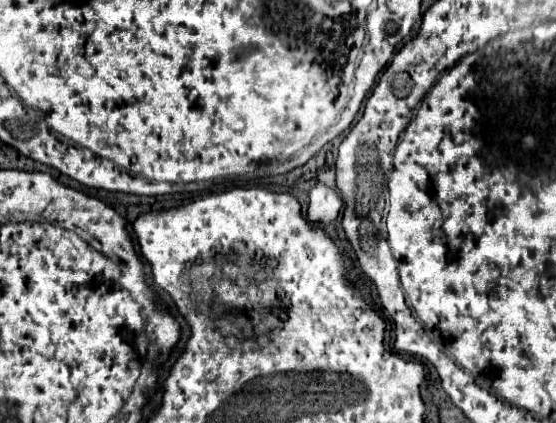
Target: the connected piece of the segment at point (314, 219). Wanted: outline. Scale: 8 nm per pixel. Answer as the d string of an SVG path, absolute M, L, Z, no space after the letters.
M315 185L309 193L309 209L307 219L311 223L333 223L339 215L341 199L335 191L327 189L325 185Z

